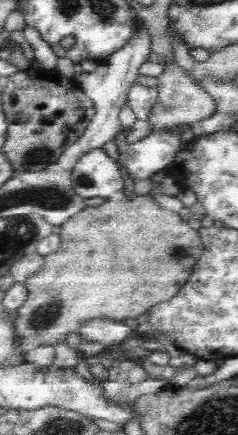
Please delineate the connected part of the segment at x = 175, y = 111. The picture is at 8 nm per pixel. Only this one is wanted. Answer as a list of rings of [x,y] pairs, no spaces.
[[[173,64],[159,77],[158,101],[152,109],[152,131],[174,131],[174,129],[187,129],[191,123],[208,119],[217,112],[216,100],[201,87],[194,84],[186,72],[177,64]]]

